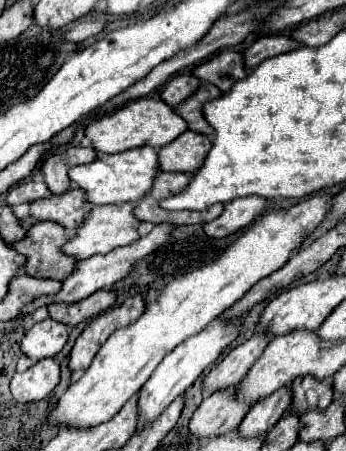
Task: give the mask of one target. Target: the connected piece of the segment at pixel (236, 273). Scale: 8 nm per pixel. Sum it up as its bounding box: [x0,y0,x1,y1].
[49,194,329,430]

